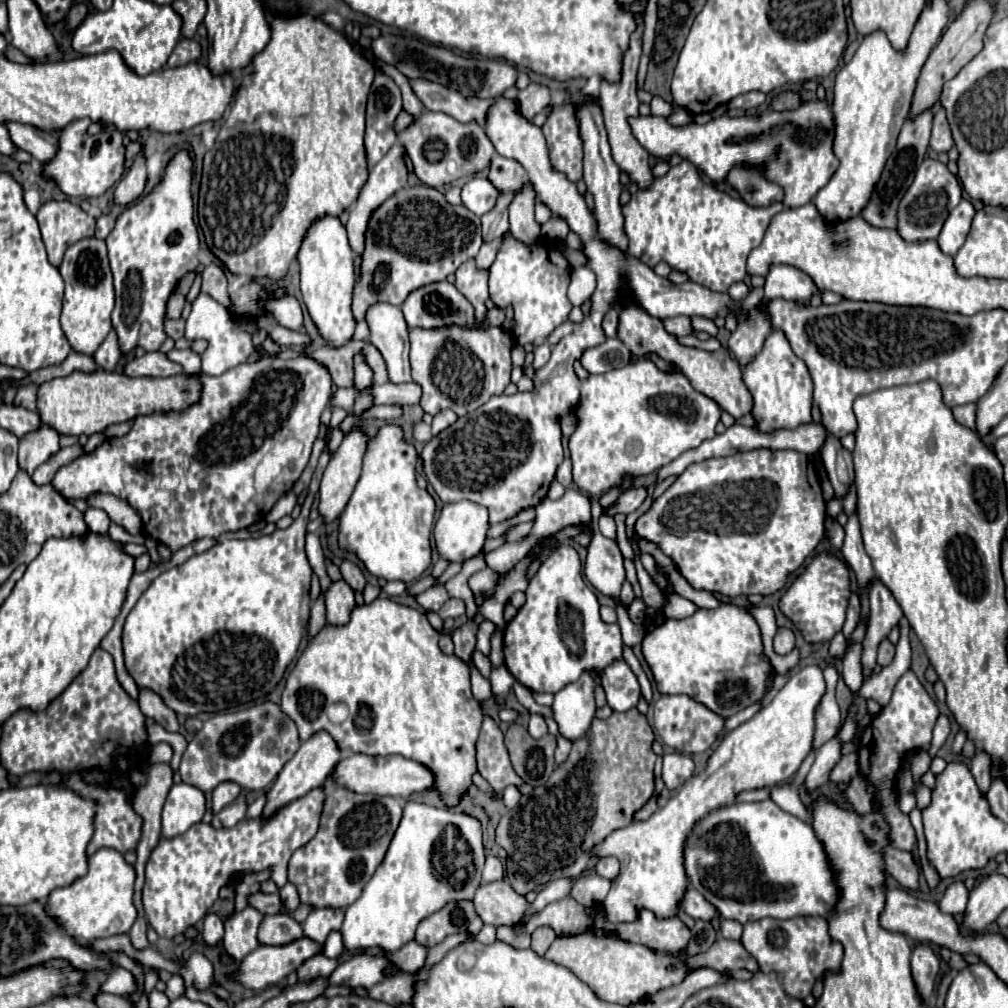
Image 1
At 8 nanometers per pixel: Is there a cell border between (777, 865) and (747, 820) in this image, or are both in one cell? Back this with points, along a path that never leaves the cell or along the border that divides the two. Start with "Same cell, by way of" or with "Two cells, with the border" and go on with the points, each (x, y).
Same cell, by way of (766, 843)

